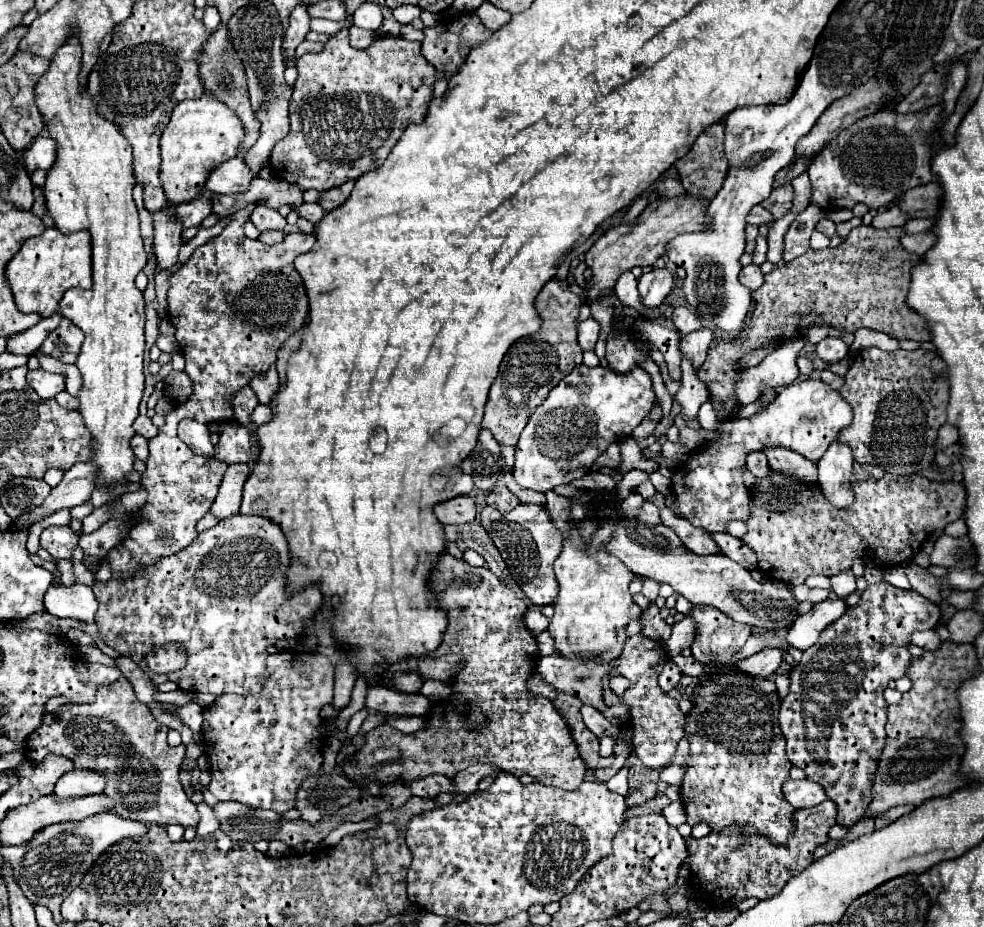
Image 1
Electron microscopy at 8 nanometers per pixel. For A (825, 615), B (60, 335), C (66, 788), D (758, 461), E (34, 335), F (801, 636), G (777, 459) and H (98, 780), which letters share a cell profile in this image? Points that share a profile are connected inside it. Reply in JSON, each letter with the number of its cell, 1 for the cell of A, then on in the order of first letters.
{"A":1,"B":2,"C":3,"D":4,"E":5,"F":1,"G":6,"H":3}

